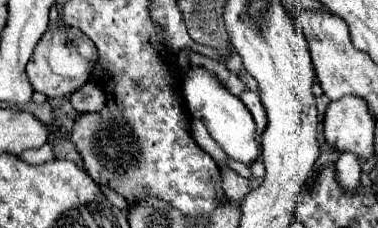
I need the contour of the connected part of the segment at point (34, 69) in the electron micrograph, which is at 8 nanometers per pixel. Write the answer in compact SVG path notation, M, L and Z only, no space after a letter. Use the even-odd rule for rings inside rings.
M57 27L57 31L47 29L47 33L37 43L27 63L27 77L35 91L47 97L67 97L87 83L95 65L97 47L93 45L93 41L77 27Z

